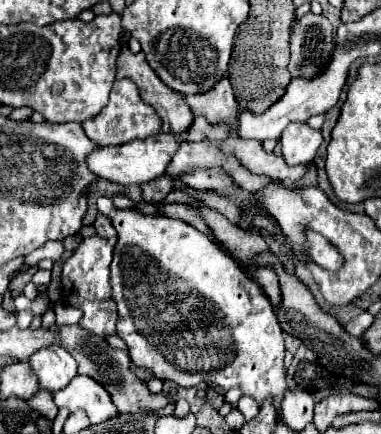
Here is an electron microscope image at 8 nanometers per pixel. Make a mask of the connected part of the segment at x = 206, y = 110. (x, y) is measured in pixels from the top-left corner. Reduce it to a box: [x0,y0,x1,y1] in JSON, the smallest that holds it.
[186,78,240,124]

